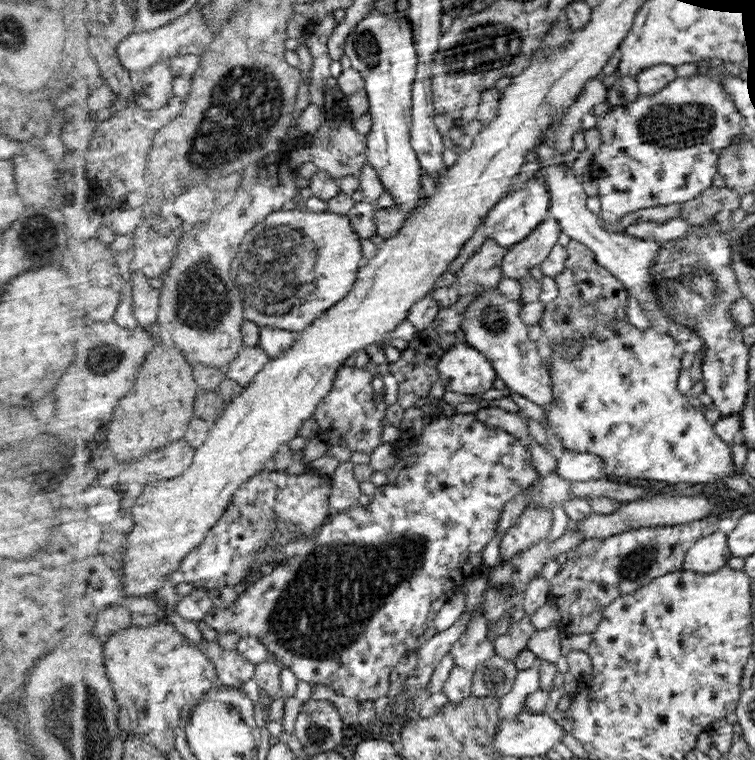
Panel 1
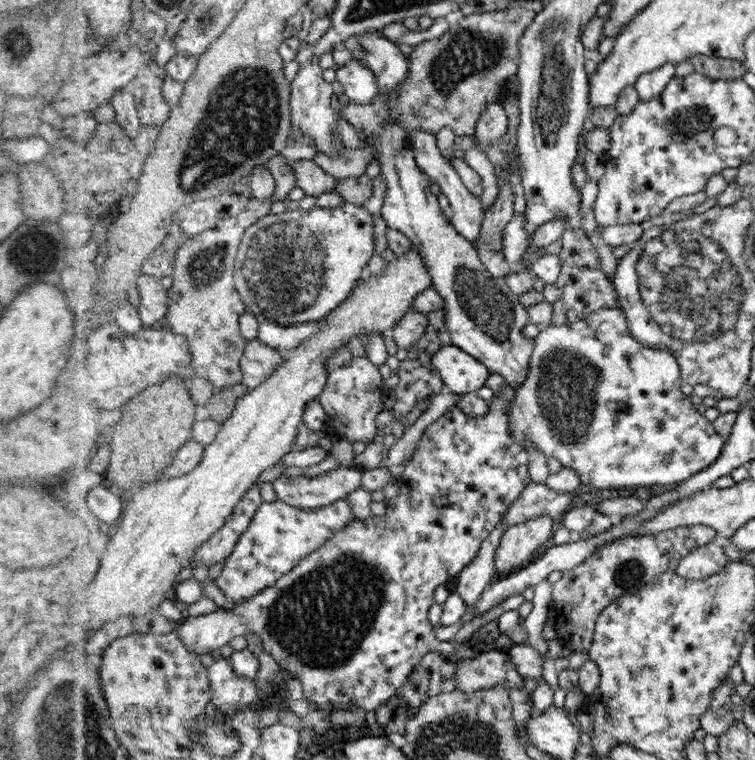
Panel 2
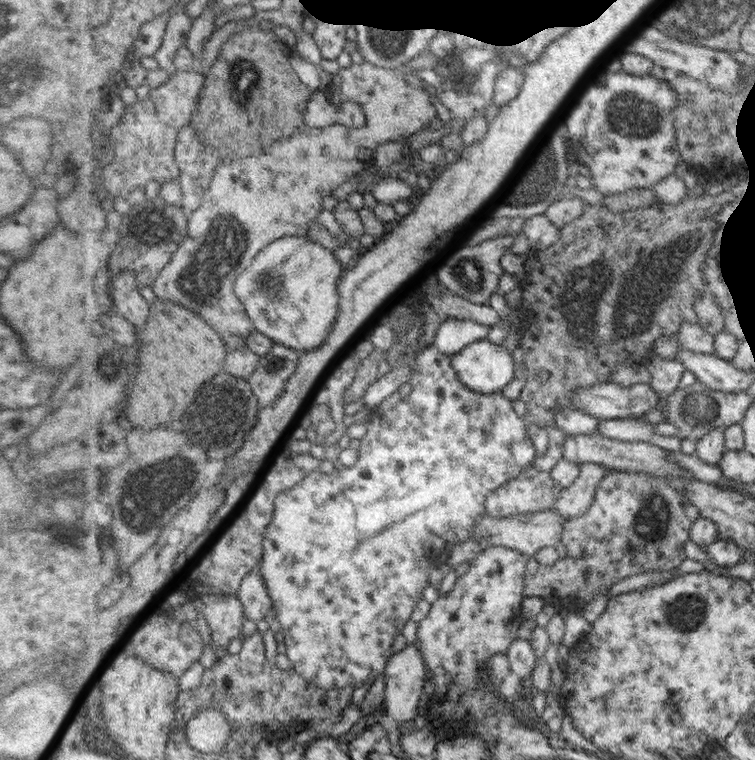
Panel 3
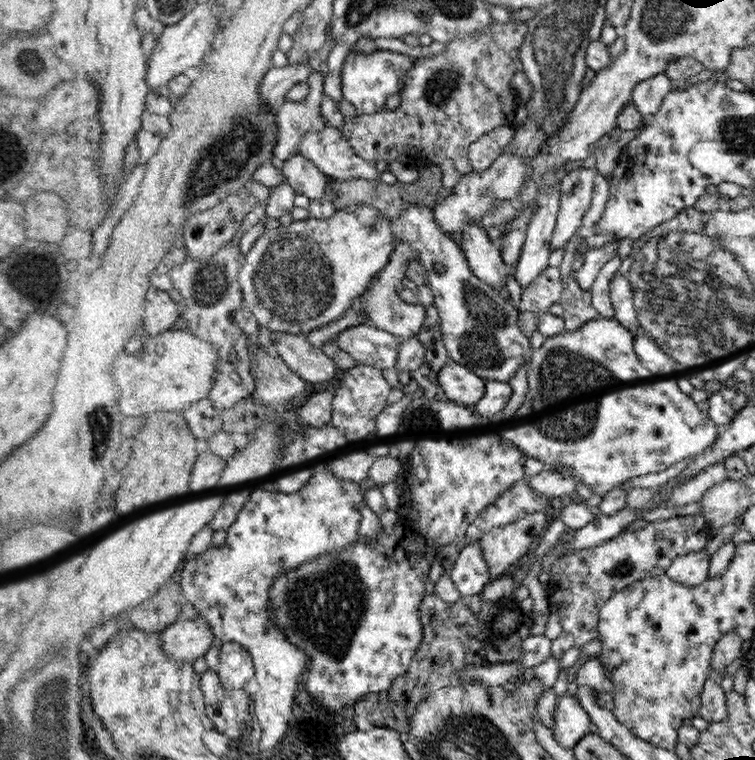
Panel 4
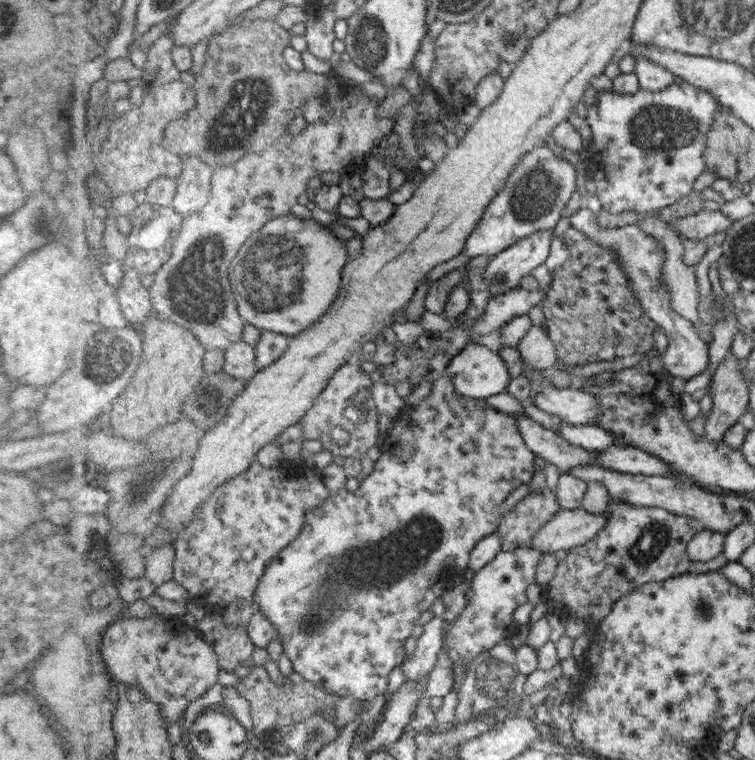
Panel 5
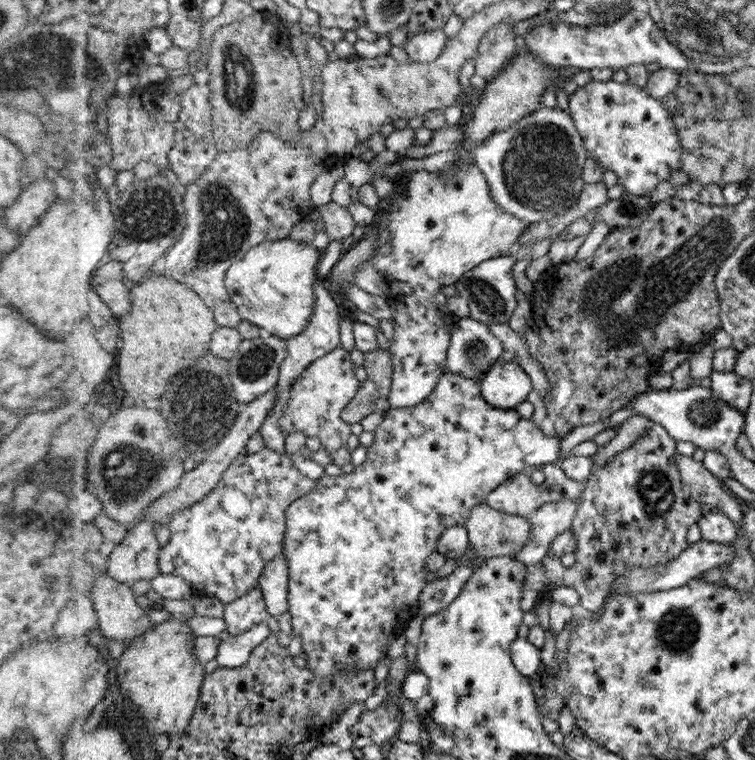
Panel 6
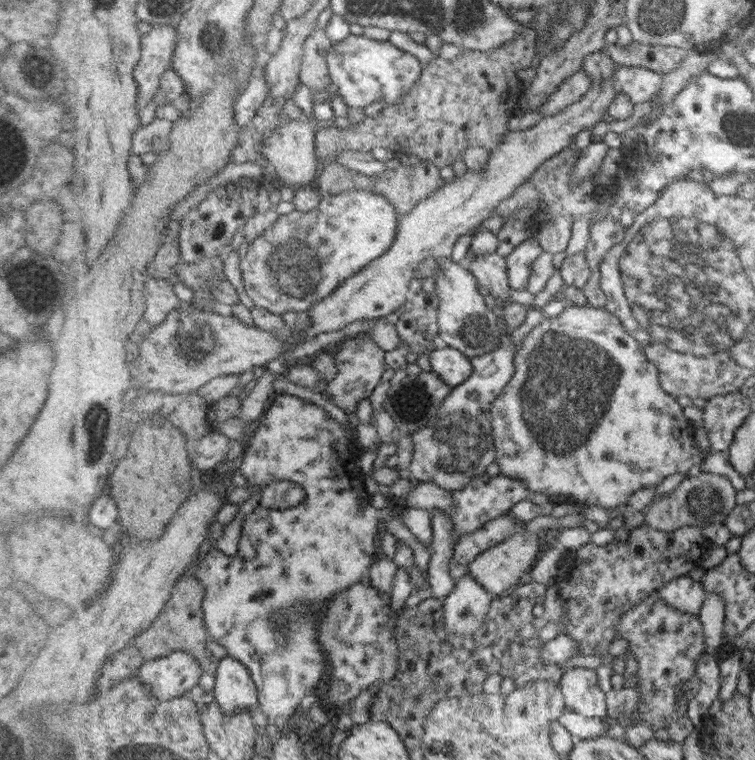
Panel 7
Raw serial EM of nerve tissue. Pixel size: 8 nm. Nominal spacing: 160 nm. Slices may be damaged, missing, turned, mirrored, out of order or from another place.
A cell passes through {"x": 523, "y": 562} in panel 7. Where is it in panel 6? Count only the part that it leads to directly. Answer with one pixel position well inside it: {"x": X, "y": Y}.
{"x": 536, "y": 486}

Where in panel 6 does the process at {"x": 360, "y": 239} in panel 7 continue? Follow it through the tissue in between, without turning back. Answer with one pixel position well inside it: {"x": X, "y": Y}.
{"x": 275, "y": 287}

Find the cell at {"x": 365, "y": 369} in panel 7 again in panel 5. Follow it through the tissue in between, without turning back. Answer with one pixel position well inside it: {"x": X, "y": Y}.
{"x": 340, "y": 405}

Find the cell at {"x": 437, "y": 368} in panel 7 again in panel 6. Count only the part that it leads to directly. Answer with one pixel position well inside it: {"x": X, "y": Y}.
{"x": 507, "y": 384}

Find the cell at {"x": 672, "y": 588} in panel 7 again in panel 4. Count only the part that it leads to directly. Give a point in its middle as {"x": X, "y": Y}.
{"x": 690, "y": 570}

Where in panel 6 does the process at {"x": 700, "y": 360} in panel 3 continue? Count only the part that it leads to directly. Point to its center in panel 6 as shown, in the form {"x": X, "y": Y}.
{"x": 735, "y": 389}

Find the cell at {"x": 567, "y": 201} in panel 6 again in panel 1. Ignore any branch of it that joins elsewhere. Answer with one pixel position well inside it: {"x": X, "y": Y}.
{"x": 518, "y": 214}

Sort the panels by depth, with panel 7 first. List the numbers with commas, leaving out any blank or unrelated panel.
7, 4, 2, 1, 5, 3, 6

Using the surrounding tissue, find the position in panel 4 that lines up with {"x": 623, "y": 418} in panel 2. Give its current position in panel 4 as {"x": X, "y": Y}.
{"x": 618, "y": 402}

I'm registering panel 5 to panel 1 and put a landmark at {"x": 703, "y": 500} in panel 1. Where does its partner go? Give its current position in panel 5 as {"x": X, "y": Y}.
{"x": 703, "y": 500}

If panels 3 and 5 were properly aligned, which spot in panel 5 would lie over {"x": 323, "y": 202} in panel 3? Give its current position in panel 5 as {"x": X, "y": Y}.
{"x": 313, "y": 194}

